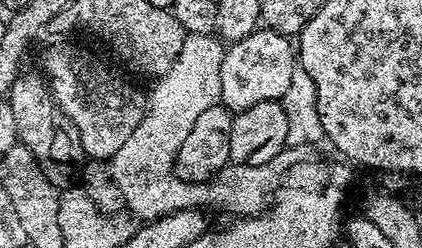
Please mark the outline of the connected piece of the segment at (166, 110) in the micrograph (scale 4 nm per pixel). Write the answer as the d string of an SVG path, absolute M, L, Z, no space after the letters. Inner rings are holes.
M204 33L189 34L180 47L180 55L176 55L176 63L172 63L170 70L153 82L154 90L148 93L146 113L140 119L140 125L132 131L132 135L128 135L124 147L120 147L120 151L116 151L116 155L108 162L112 179L116 179L116 187L120 187L123 206L139 222L149 223L164 215L172 215L176 211L185 209L205 210L206 205L211 205L214 209L223 209L226 213L253 217L267 208L274 190L282 184L282 176L292 166L311 160L311 146L292 146L280 150L272 159L268 159L268 163L234 165L222 169L211 181L181 181L179 179L178 174L174 171L174 160L180 151L180 143L184 143L188 131L192 131L192 127L196 123L196 115L208 107L219 104L218 76L223 52L223 42L217 36Z

